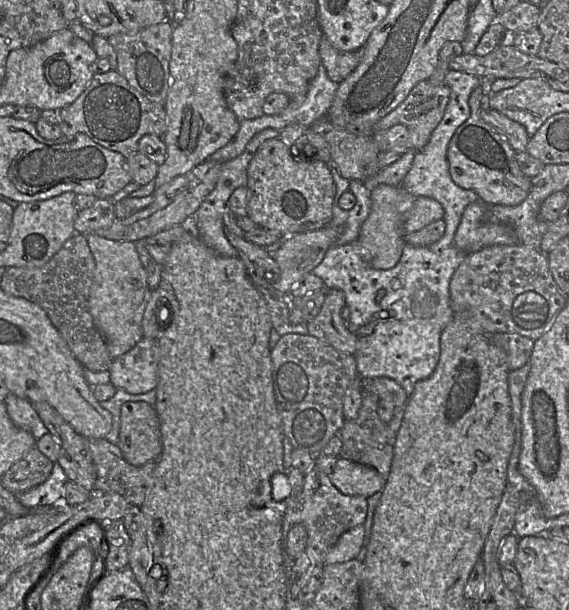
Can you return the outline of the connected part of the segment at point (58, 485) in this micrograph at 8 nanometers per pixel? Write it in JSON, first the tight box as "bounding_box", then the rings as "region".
{"bounding_box":[16,463,68,510],"region":[[[53,463],[49,477],[41,484],[16,495],[29,510],[43,505],[58,506],[64,501],[64,485],[68,480],[62,467]]]}

